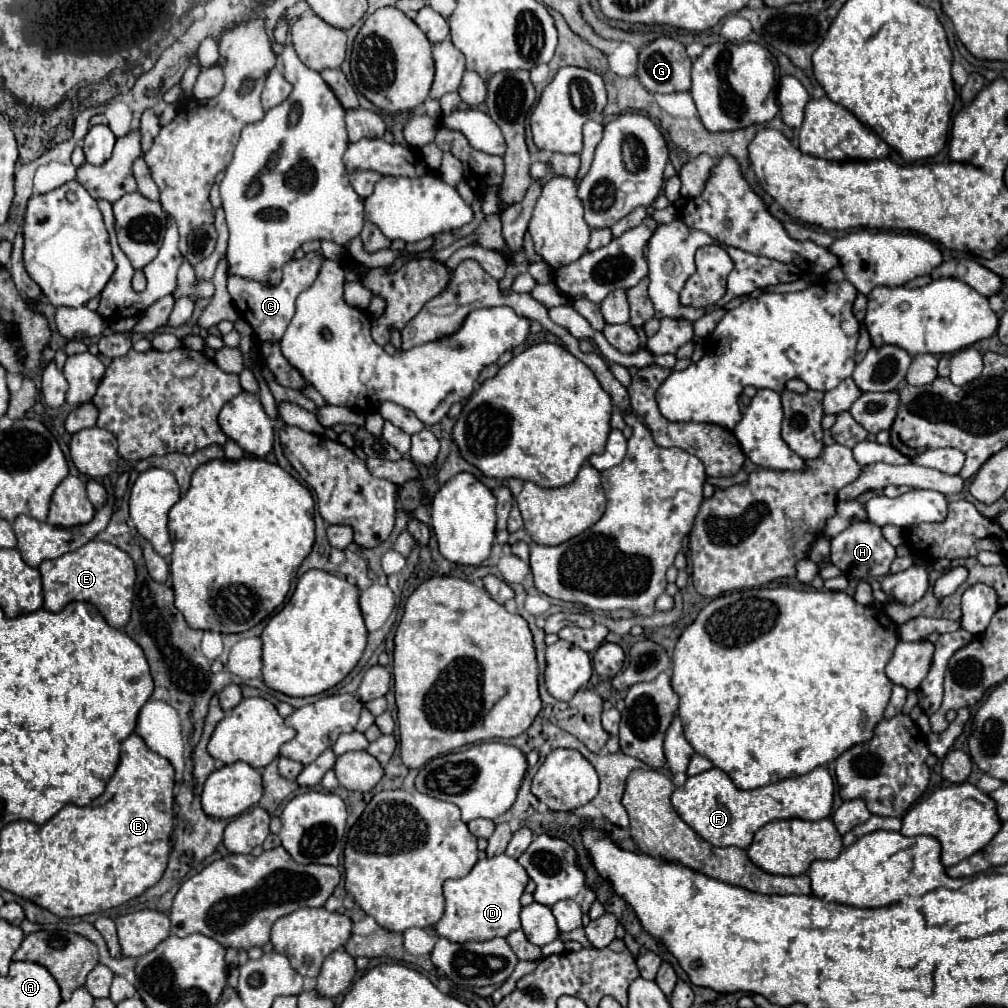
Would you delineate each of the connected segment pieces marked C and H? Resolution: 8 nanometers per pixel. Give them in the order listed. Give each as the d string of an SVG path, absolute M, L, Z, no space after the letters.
M310 252L304 258L296 260L292 258L282 266L282 280L276 286L266 286L262 282L254 282L250 278L238 278L238 276L228 276L228 292L232 296L232 302L240 314L242 320L250 322L256 338L262 343L264 340L278 342L284 335L291 319L295 314L295 303L300 292L304 292L318 276L320 264L322 264L322 254L320 252Z
M850 518L850 526L834 536L830 540L830 560L834 566L838 566L848 578L858 578L858 580L868 580L868 578L880 578L886 576L890 570L892 560L896 558L894 546L882 536L880 526L874 526L870 520L862 518Z

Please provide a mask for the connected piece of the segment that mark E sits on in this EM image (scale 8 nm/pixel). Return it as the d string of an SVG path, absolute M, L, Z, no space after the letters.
M90 540L88 544L84 544L74 552L68 552L54 560L44 560L38 566L38 570L42 574L46 610L60 612L68 602L84 600L94 604L110 626L124 628L128 624L130 610L132 610L136 570L134 570L132 558L118 546L102 540Z

